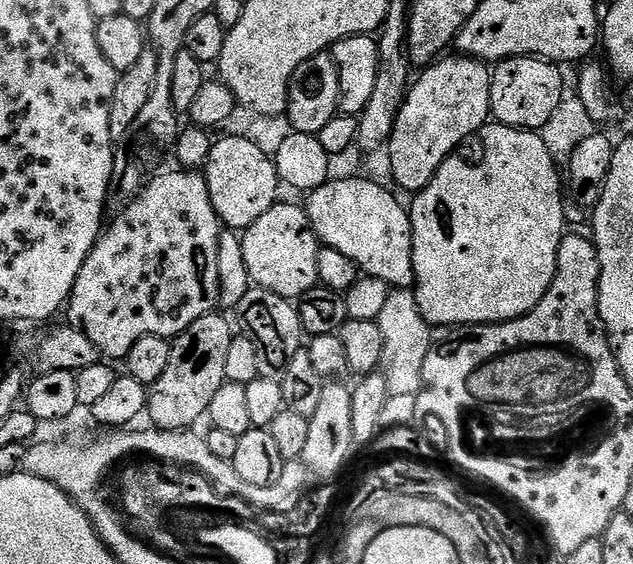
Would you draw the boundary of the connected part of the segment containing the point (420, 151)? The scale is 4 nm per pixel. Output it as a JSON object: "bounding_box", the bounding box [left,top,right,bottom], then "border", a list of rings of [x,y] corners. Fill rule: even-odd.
{"bounding_box":[386,53,492,193],"border":[[[459,53],[453,56],[453,59],[437,58],[435,62],[421,70],[424,72],[417,79],[415,76],[414,82],[407,88],[404,104],[400,107],[392,130],[392,137],[386,144],[388,163],[392,166],[392,179],[404,191],[418,193],[427,187],[435,179],[437,171],[449,162],[453,152],[461,145],[467,144],[468,140],[489,122],[492,110],[490,105],[492,71],[489,64],[479,59],[467,58]]]}

